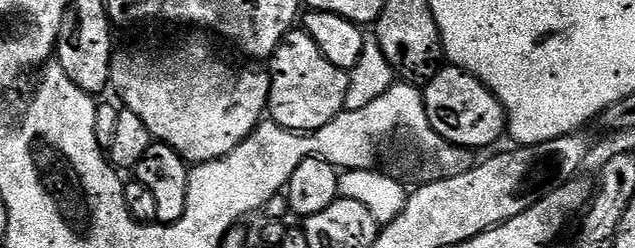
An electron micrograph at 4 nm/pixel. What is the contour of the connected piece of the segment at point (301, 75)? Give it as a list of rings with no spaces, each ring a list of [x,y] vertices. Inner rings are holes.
[[[294,30],[285,35],[283,42],[268,61],[267,71],[269,74],[267,116],[279,127],[292,132],[318,132],[320,128],[327,126],[327,122],[331,122],[339,113],[345,111],[348,71],[339,66],[331,66],[331,62],[327,62],[327,58],[323,58],[323,50],[319,50],[319,46],[315,46],[315,42],[303,30]]]

